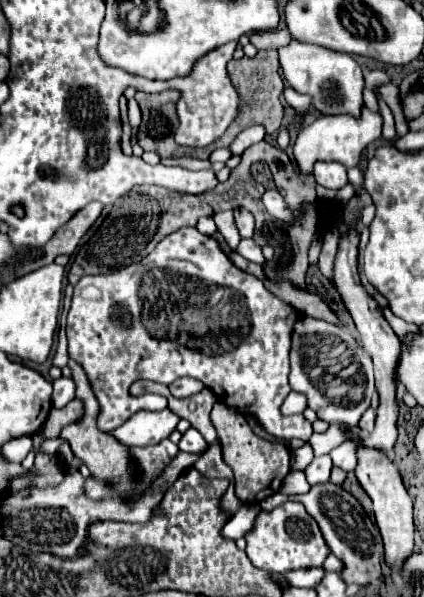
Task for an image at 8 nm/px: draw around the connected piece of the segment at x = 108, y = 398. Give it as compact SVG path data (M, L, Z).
M180 228L158 242L140 264L130 264L110 274L82 276L78 280L66 322L68 356L76 360L88 376L100 404L96 424L102 432L118 428L138 410L158 410L158 406L146 406L146 396L130 394L132 382L144 378L168 386L176 378L192 376L202 380L216 400L236 408L248 418L252 416L270 436L280 440L302 438L308 442L312 424L302 414L280 414L282 400L290 394L288 352L298 318L302 318L300 312L268 292L262 280L236 268L212 236L200 234L196 228Z

